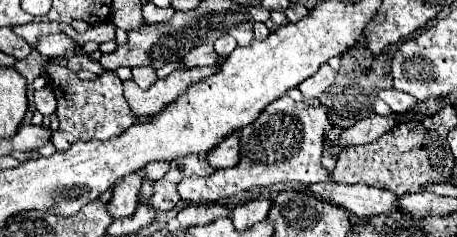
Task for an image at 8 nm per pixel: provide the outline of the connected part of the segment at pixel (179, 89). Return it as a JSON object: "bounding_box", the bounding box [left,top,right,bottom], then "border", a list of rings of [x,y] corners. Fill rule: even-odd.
{"bounding_box":[123,65,219,117],"border":[[[219,65],[215,67],[193,67],[187,71],[173,71],[171,75],[167,75],[165,79],[157,79],[151,89],[143,91],[135,85],[133,79],[123,81],[123,97],[129,105],[129,109],[133,111],[135,117],[143,117],[143,115],[153,115],[159,113],[163,109],[163,105],[175,101],[177,95],[181,95],[187,87],[191,87],[193,83],[201,81],[203,77],[209,77],[211,73],[217,73]]]}

